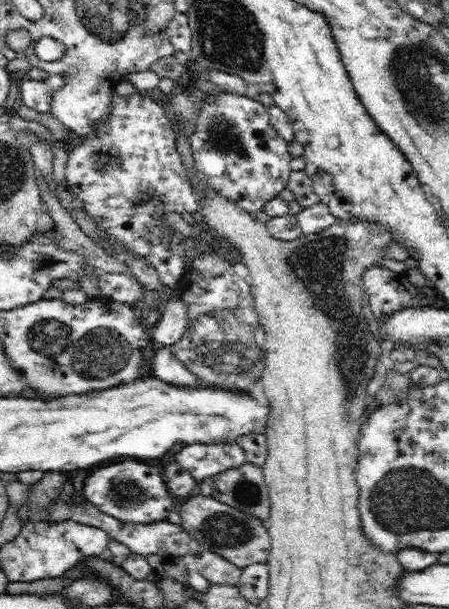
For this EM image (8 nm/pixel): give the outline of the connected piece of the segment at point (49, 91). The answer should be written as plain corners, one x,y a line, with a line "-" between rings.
59,73
49,74
44,80
24,77
19,86
19,97
27,107
40,113
50,113
51,97
63,87
65,77

